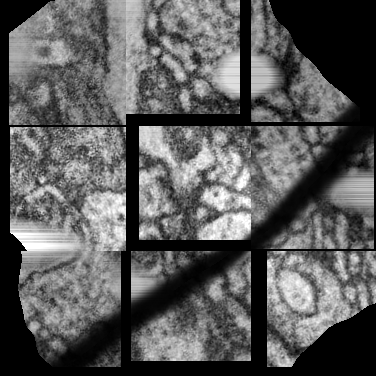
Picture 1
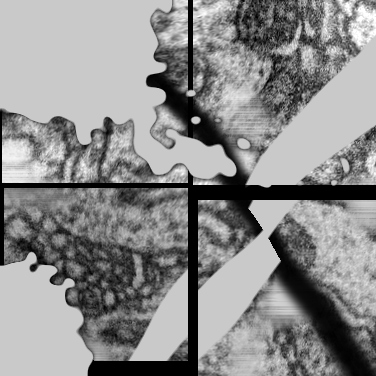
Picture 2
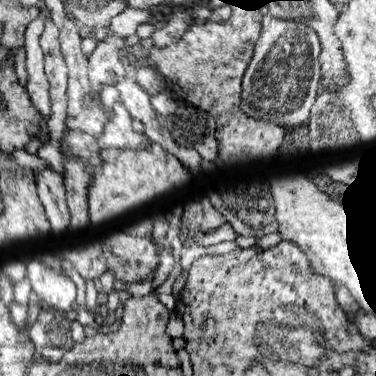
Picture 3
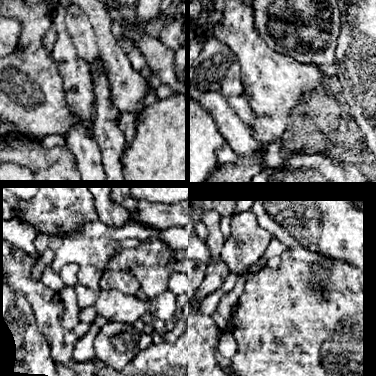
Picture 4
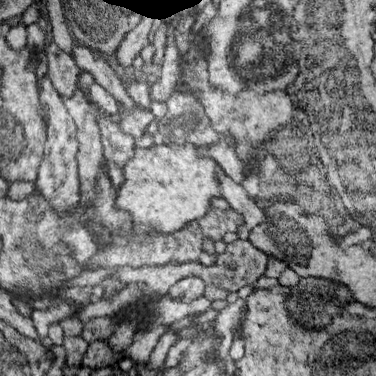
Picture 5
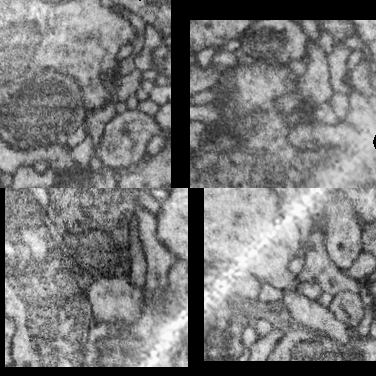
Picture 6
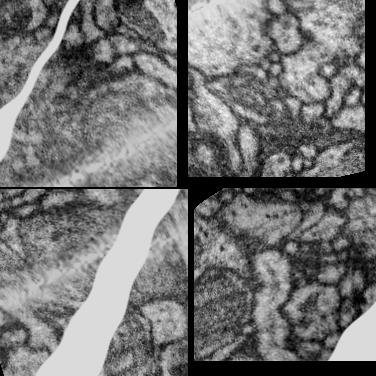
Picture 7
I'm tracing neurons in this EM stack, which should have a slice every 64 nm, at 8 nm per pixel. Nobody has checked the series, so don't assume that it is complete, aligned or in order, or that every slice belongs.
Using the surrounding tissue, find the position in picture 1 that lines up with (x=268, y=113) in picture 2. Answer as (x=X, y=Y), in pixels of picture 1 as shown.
(x=104, y=160)

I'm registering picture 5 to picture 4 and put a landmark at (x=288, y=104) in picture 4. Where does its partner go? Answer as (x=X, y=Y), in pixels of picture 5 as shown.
(x=261, y=146)

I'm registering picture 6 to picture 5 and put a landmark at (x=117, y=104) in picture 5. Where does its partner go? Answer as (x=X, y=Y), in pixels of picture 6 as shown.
(x=288, y=278)

